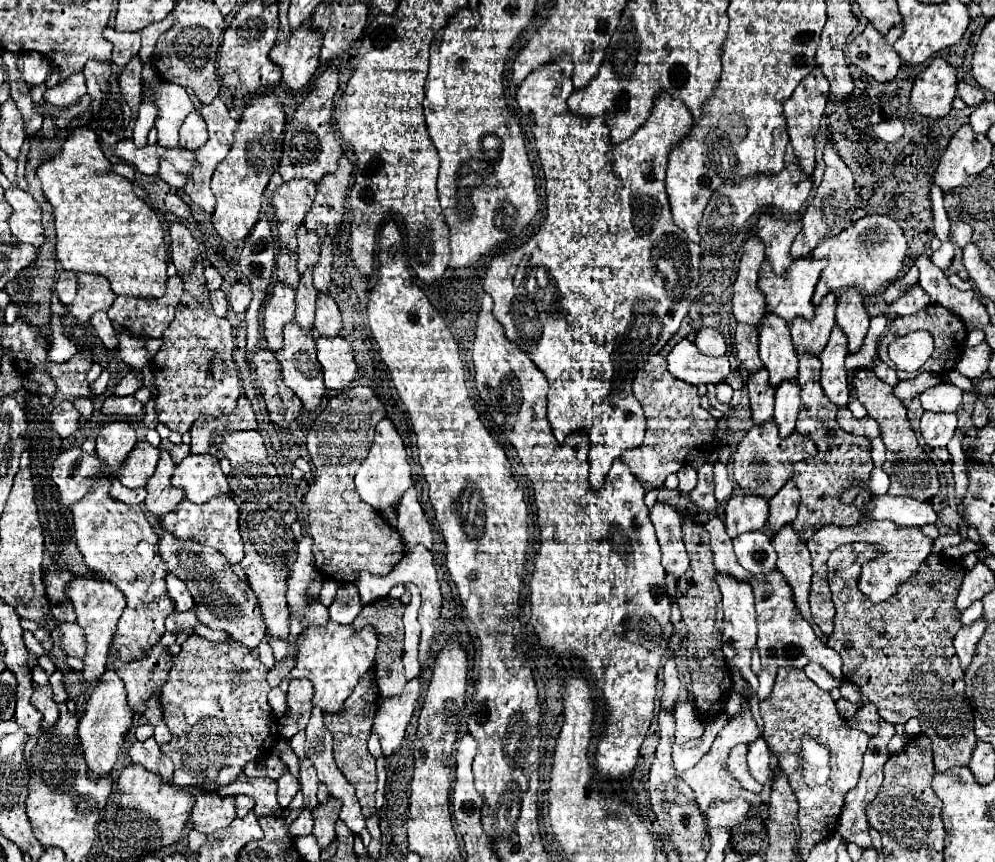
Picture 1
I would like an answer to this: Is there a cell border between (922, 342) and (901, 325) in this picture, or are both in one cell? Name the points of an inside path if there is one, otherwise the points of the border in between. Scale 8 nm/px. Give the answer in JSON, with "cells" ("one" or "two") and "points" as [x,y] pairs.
{"cells":"two","points":[[904,335],[919,330],[926,330],[932,335],[935,349],[928,361]]}

